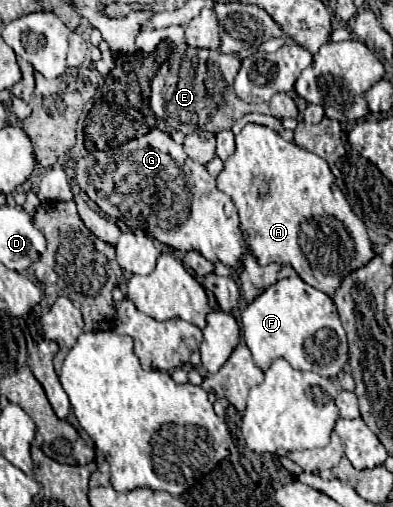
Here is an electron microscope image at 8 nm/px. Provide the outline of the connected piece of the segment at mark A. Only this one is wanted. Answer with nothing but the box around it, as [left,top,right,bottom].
[217,125,375,295]

